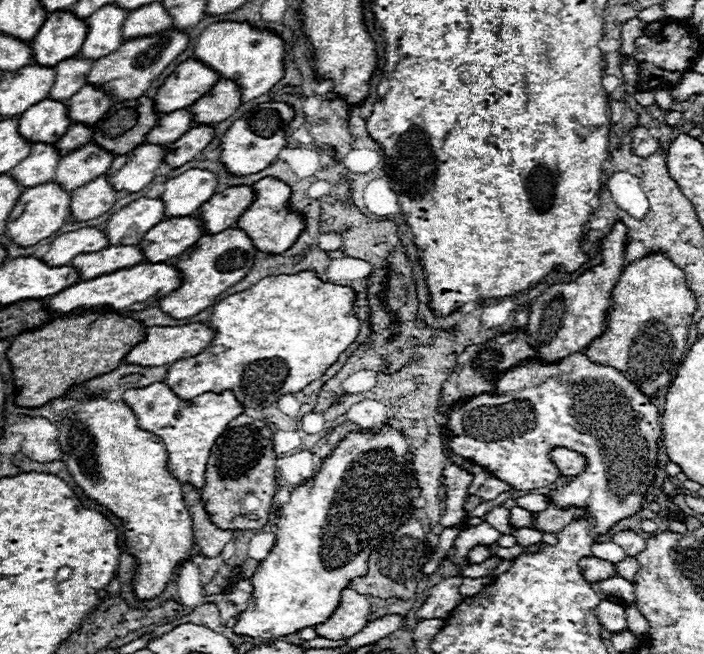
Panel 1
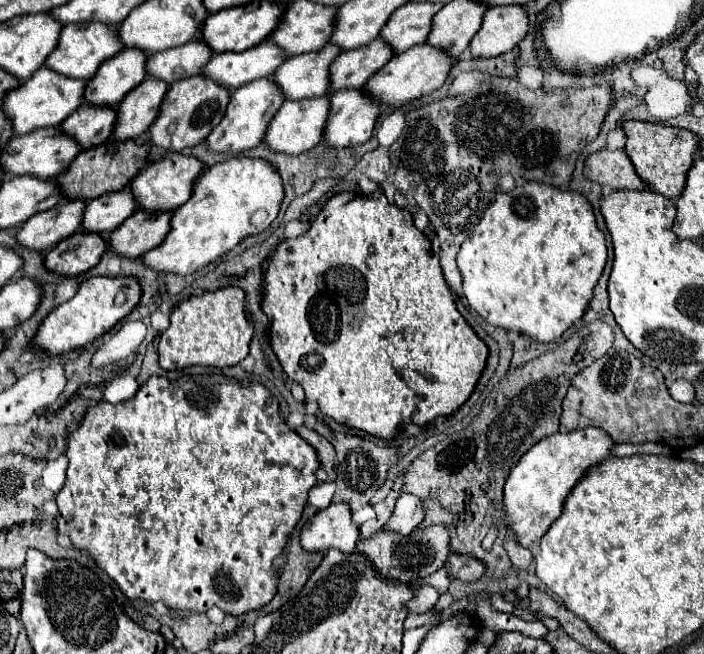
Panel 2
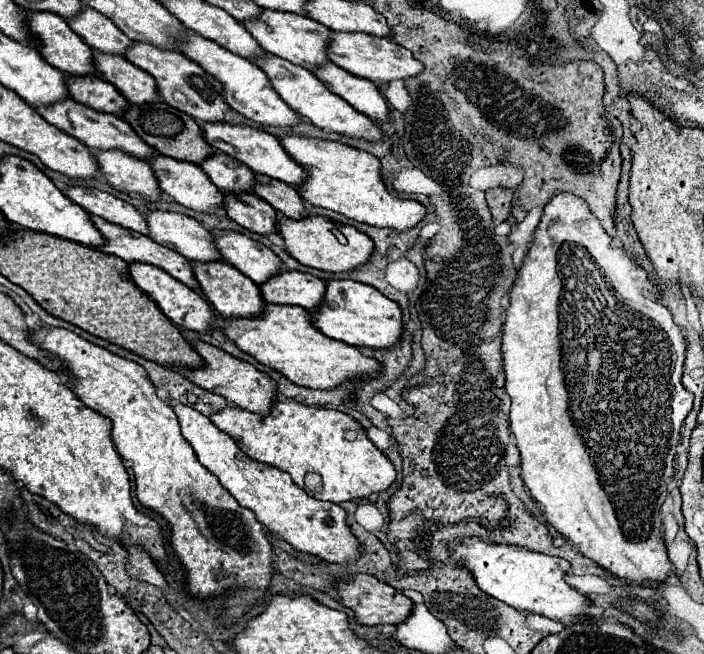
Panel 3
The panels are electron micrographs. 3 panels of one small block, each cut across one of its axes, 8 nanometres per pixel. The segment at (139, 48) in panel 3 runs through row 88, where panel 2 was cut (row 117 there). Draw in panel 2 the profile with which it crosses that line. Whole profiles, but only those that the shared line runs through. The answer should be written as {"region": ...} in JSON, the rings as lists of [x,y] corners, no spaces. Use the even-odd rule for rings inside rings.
{"region":[[[204,74],[182,78],[170,84],[160,116],[148,130],[148,138],[152,144],[172,152],[190,150],[196,144],[200,144],[218,126],[228,102],[230,102],[230,90],[224,86],[216,86],[216,82],[206,78]]]}

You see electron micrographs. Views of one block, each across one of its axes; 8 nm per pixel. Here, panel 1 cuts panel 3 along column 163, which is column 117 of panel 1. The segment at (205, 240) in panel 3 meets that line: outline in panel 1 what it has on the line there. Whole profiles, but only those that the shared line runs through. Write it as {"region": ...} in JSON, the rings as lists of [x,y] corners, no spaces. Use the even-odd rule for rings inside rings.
{"region":[[[138,198],[120,208],[106,222],[110,246],[138,244],[144,234],[164,220],[164,202],[160,198]]]}

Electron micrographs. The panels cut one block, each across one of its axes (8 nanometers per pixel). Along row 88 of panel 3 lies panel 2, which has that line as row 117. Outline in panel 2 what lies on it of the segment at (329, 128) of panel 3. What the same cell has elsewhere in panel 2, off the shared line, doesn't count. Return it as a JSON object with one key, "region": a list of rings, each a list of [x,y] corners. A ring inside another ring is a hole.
{"region":[[[326,96],[306,98],[306,100],[298,100],[298,102],[296,100],[286,100],[282,104],[282,108],[278,110],[278,114],[274,116],[274,120],[270,122],[264,142],[276,152],[302,154],[302,152],[314,148],[316,144],[320,144],[320,140],[324,138],[324,128],[326,128],[328,114],[330,114],[330,100]]]}

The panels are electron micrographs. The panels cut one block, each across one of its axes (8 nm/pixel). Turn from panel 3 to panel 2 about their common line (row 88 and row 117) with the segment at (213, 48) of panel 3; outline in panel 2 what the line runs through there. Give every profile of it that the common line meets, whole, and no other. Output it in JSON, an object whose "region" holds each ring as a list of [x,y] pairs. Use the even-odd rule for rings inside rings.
{"region":[[[258,78],[254,82],[248,82],[240,88],[236,88],[232,92],[228,110],[224,114],[224,118],[220,120],[220,124],[208,134],[208,144],[214,152],[234,152],[240,154],[248,148],[258,146],[264,136],[266,136],[266,128],[272,120],[272,116],[276,114],[276,110],[280,110],[282,102],[284,102],[284,94],[282,90],[276,86],[276,82],[272,78]]]}

